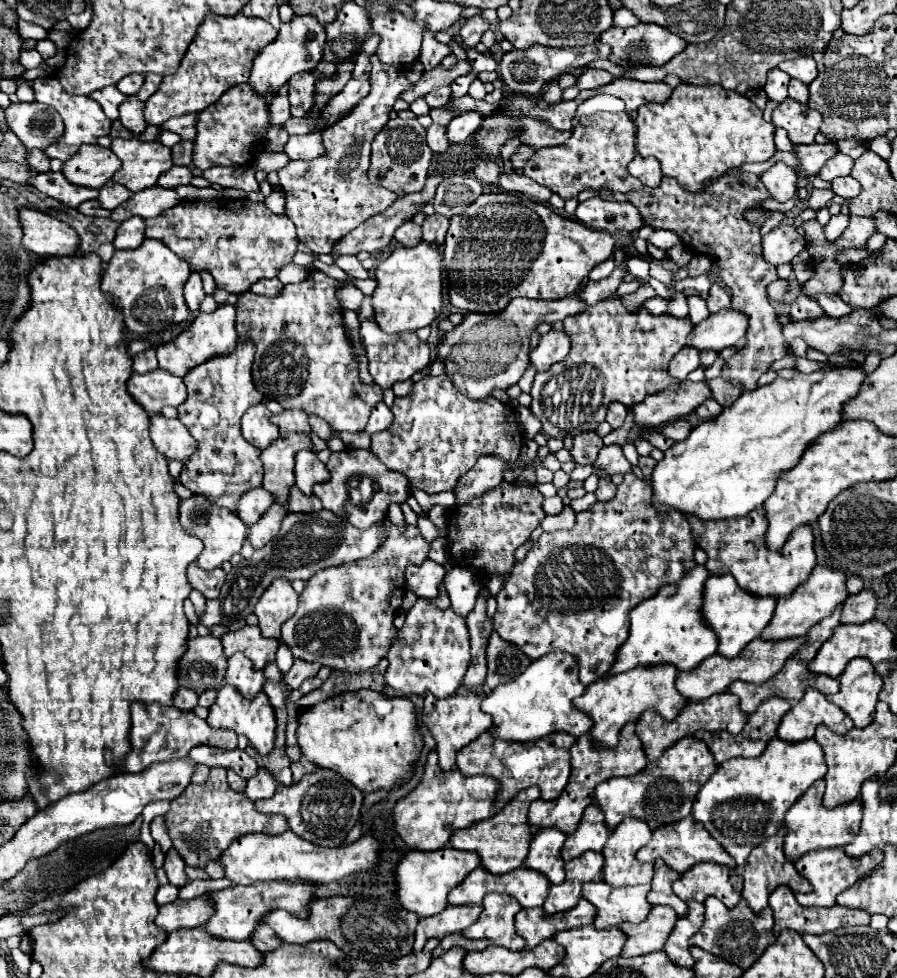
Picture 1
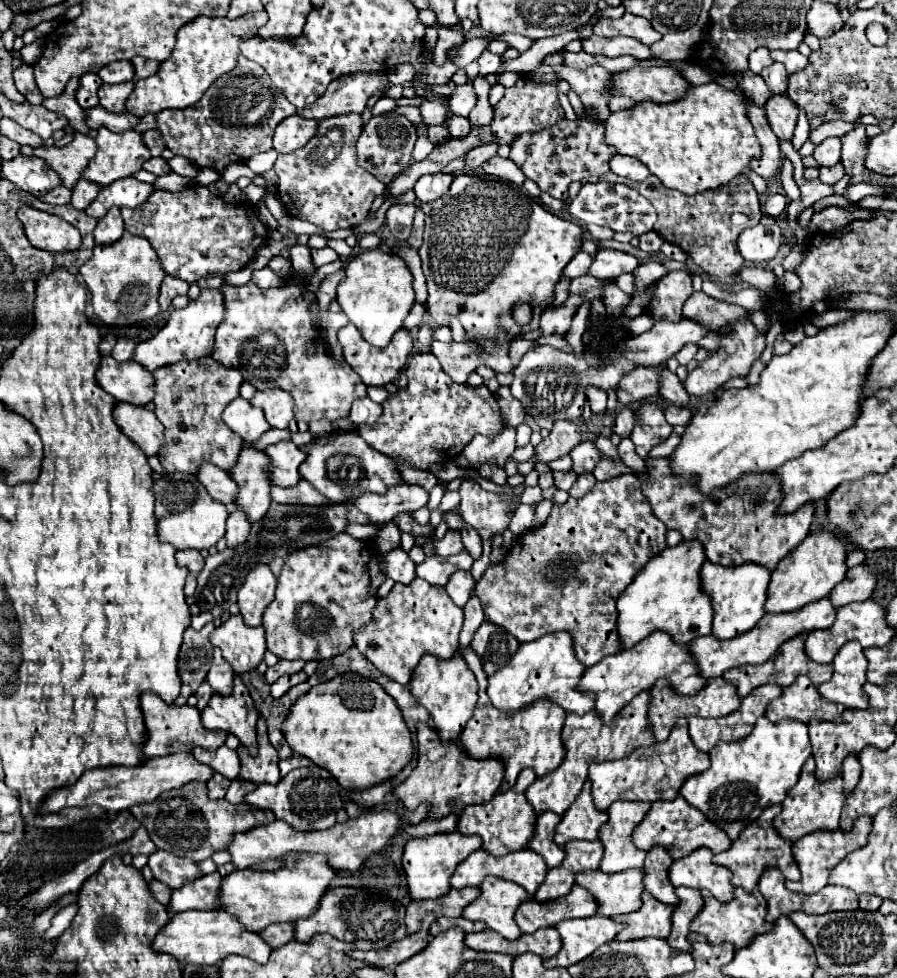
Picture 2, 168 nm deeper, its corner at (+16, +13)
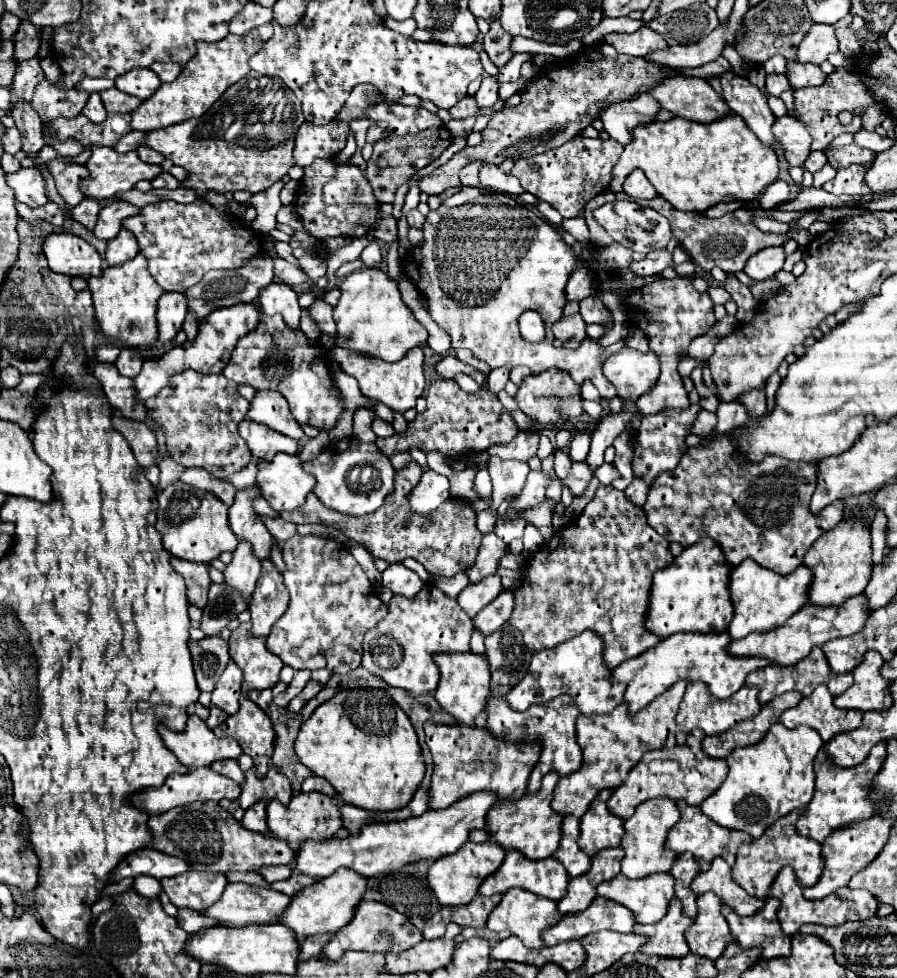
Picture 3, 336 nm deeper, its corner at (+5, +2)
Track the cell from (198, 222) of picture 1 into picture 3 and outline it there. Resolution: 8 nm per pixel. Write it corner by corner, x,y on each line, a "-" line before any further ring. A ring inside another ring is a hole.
163,200
143,206
137,216
123,220
123,228
135,234
141,254
149,262
149,272
165,292
185,292
209,270
241,268
261,250
261,238
237,218
219,212
205,200
191,204

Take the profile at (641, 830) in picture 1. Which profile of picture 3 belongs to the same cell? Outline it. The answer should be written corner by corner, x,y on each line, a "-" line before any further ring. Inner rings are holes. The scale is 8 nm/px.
653,798
637,806
635,814
625,820
625,836
621,840
621,848
625,850
621,872
627,878
645,878
649,874
671,870
677,854
671,854
671,850
663,850
663,842
667,840
667,830
675,822
679,822
679,808
671,798

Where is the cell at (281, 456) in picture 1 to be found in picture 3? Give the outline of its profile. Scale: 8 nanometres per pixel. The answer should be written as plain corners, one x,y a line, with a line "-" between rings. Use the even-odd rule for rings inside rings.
257,486
237,492
235,504
229,508
229,526
239,542
251,544
255,558
265,560
265,558
269,558
273,538
253,510
253,498
257,494
259,494

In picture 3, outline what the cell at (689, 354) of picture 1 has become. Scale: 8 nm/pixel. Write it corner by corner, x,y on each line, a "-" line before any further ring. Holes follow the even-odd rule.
625,402
623,404
623,412
617,416
609,416
607,420
601,422
601,426
597,428
597,432
593,434
591,440
591,450
587,456
587,464
591,470
597,470
603,464
603,452
607,446
613,444
613,440
619,436
619,432
625,428
625,424
637,414
635,402

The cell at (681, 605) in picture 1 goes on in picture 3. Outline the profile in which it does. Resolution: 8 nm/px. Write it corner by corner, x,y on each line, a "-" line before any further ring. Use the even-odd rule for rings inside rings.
701,538
693,546
685,548
671,566
657,570
653,576
651,600
645,626
659,638
667,638
675,632
725,632
733,620
733,604
729,594
729,574
733,566
727,566
723,550
711,538

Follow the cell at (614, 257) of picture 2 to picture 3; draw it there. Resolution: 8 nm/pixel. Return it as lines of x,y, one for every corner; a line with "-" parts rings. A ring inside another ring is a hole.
651,250
651,254
647,254
645,260
633,262
631,270
637,276
653,276
653,274
661,274
671,264
673,264
671,252
667,252
667,250

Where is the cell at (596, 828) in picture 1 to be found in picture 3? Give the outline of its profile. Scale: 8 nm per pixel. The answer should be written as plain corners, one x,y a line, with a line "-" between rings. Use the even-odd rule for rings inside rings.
603,790
597,794
595,802
591,802
587,814
581,818
581,836
579,846
589,856
597,854
603,848
613,848
621,844
621,838
625,834
623,820
609,812
607,800
611,796
611,790

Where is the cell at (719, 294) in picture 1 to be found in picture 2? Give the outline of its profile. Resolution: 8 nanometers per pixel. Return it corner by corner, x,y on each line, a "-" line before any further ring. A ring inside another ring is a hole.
704,291
692,293
690,299
684,303
684,317
704,323
706,327
710,327
710,331
718,331
724,323
728,321
734,323
740,317
750,319
748,313
750,313
748,309
740,309
740,307
728,305
726,301
718,301
706,295

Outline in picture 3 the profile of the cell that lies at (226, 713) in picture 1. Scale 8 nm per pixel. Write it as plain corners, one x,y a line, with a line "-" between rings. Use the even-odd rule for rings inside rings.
241,694
241,706
239,712
229,716
223,724
219,724
213,730
219,738
235,738
245,754
253,758
255,772
259,778
267,774
271,756
273,756
273,744
275,744
275,732
271,726
269,716
253,704
247,694

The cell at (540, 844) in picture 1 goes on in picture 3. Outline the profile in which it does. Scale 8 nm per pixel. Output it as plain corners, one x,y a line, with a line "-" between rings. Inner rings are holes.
571,816
563,820
563,838
557,852
553,854
553,858
557,858
567,868
569,876
581,876
591,868
591,856
583,854
583,850
579,850
577,846
579,822
581,822
579,818

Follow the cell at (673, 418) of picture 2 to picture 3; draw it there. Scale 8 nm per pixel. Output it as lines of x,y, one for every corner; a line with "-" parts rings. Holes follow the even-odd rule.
699,410
695,422
693,422
693,434
699,434
699,436
707,436
717,424
717,416
715,412
707,412
707,410

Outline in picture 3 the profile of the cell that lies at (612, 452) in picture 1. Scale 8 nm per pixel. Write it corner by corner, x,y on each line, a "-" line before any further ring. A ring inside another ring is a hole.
575,462
571,466
571,474
563,480
563,484
571,490
573,496
581,496
589,484
589,480
593,478
591,468
587,466
587,462

